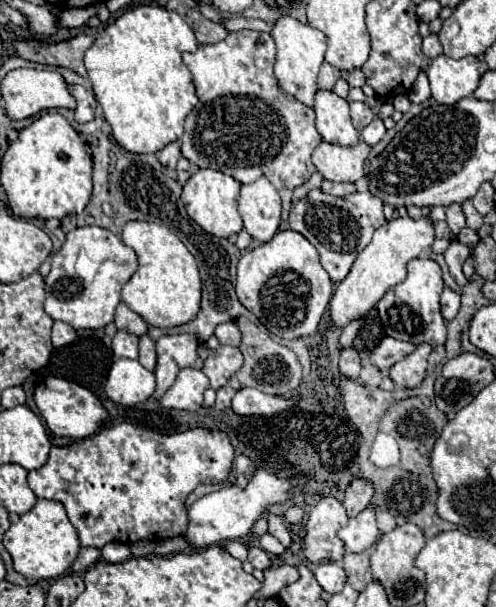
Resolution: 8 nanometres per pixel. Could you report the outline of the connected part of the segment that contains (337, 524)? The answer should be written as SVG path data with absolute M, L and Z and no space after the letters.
M335 497L321 499L309 513L305 527L307 537L303 543L303 555L309 563L323 563L343 559L343 543L337 531L347 523L345 507Z

